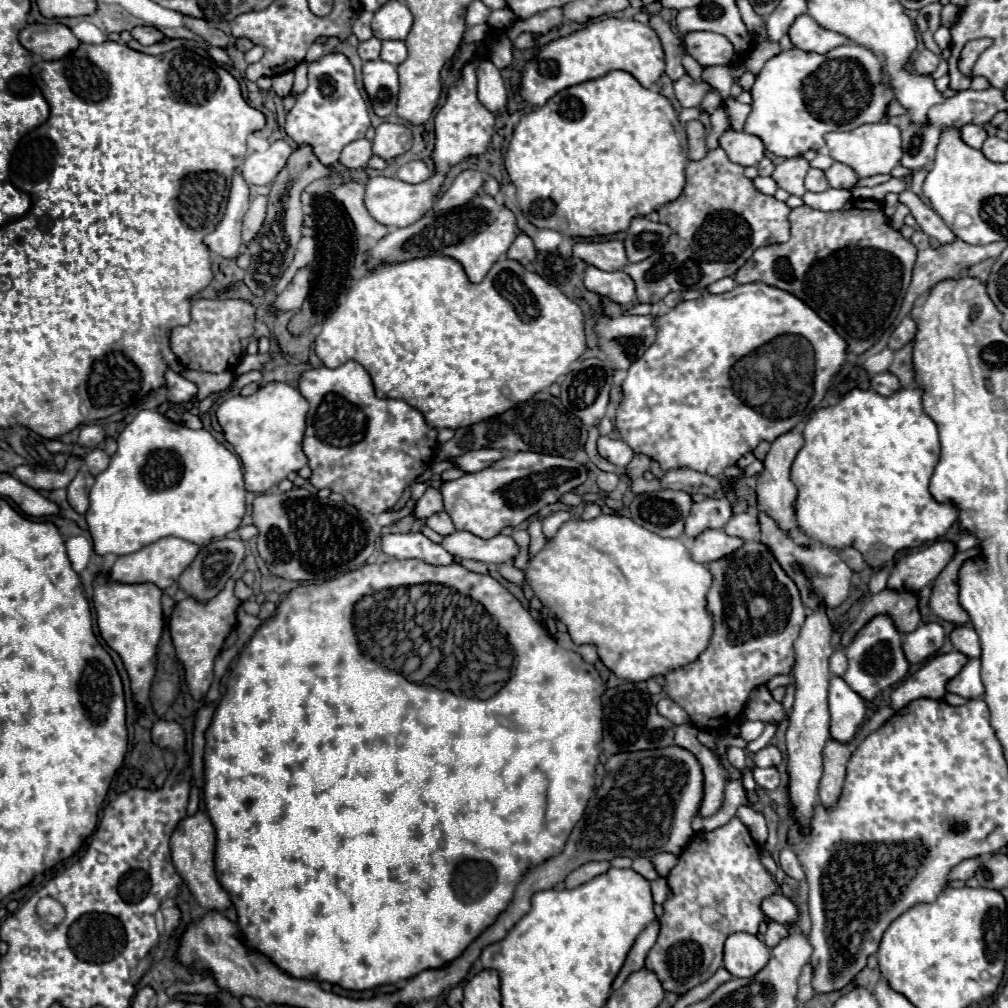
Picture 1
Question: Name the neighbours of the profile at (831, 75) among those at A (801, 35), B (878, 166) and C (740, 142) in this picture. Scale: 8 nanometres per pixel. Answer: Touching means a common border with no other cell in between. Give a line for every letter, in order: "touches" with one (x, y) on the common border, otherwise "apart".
A: touches (816, 51)
B: touches (847, 131)
C: touches (758, 138)

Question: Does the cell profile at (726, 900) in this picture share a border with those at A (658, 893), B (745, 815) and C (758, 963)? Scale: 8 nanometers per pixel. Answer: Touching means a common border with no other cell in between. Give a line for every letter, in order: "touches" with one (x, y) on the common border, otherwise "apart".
A: touches (668, 890)
B: touches (747, 829)
C: touches (729, 935)

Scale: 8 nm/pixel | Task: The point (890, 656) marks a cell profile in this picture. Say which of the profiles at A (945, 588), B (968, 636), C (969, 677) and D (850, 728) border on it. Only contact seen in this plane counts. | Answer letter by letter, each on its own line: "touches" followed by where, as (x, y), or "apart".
A: apart
B: apart
C: apart
D: touches (853, 690)

